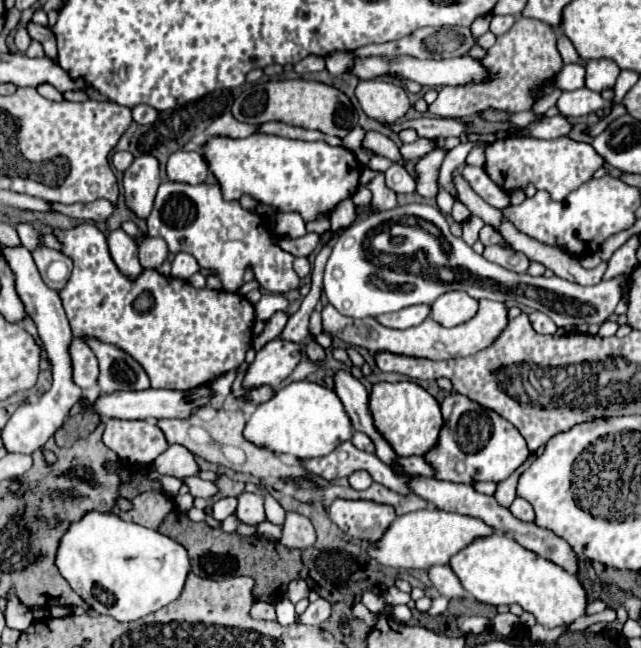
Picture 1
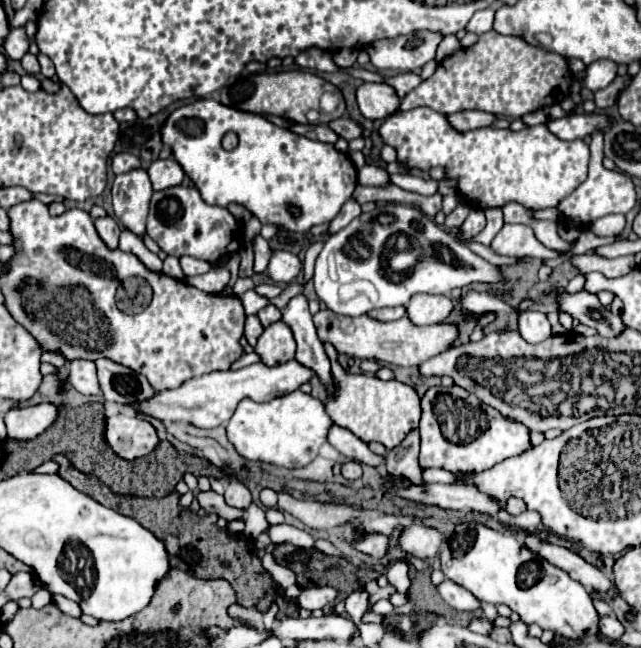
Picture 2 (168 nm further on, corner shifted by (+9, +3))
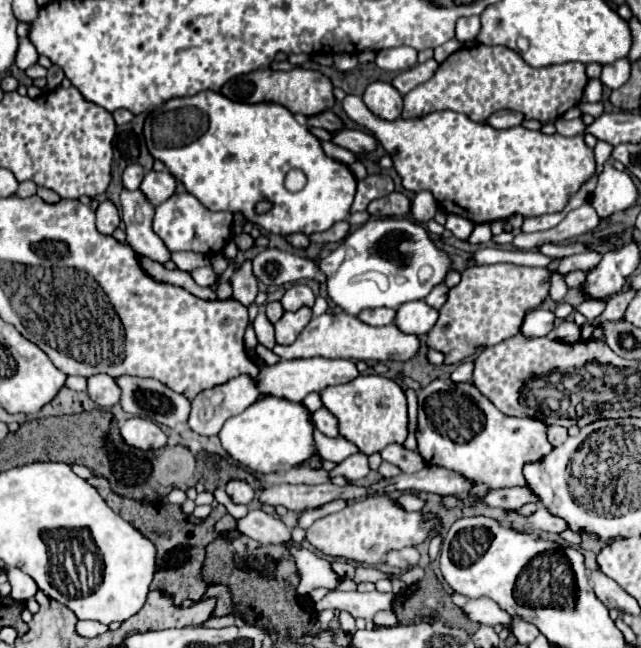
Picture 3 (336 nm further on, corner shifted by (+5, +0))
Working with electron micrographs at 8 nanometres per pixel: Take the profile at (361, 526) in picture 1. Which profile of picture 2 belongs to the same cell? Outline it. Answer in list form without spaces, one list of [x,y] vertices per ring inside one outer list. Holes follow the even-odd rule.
[[[373,533],[373,537],[361,537],[361,539],[353,541],[351,545],[357,551],[365,553],[365,555],[371,555],[375,559],[383,559],[387,555],[387,551],[389,551],[389,537]]]

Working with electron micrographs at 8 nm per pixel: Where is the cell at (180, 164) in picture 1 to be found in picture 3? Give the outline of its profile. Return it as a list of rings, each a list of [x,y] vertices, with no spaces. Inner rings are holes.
[[[151,170],[151,172],[145,174],[145,178],[143,178],[139,188],[147,196],[147,200],[153,206],[157,206],[157,204],[165,202],[169,196],[173,196],[175,186],[177,186],[177,180],[169,170],[163,170],[163,172]]]

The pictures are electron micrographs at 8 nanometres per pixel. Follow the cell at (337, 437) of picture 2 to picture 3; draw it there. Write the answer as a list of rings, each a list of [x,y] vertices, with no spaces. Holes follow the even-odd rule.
[[[319,408],[319,410],[313,414],[313,422],[315,422],[317,430],[323,432],[325,436],[329,436],[329,438],[341,438],[337,418],[335,418],[327,408]]]

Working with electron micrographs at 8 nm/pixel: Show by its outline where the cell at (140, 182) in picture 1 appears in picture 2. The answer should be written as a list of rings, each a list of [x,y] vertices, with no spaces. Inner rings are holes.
[[[133,169],[117,175],[113,181],[113,211],[121,225],[135,233],[145,235],[145,221],[149,211],[149,199],[153,195],[151,181],[145,169]]]

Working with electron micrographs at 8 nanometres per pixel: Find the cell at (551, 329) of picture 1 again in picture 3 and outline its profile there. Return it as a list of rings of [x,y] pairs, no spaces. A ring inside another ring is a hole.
[[[563,320],[561,324],[557,324],[551,334],[551,338],[555,340],[567,340],[567,342],[577,342],[579,340],[579,326],[575,322],[567,322]]]

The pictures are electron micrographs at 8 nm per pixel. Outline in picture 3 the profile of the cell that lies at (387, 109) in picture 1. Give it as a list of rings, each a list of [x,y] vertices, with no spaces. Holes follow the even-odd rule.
[[[389,82],[369,84],[363,94],[363,102],[375,116],[383,120],[395,120],[403,110],[403,98]]]

